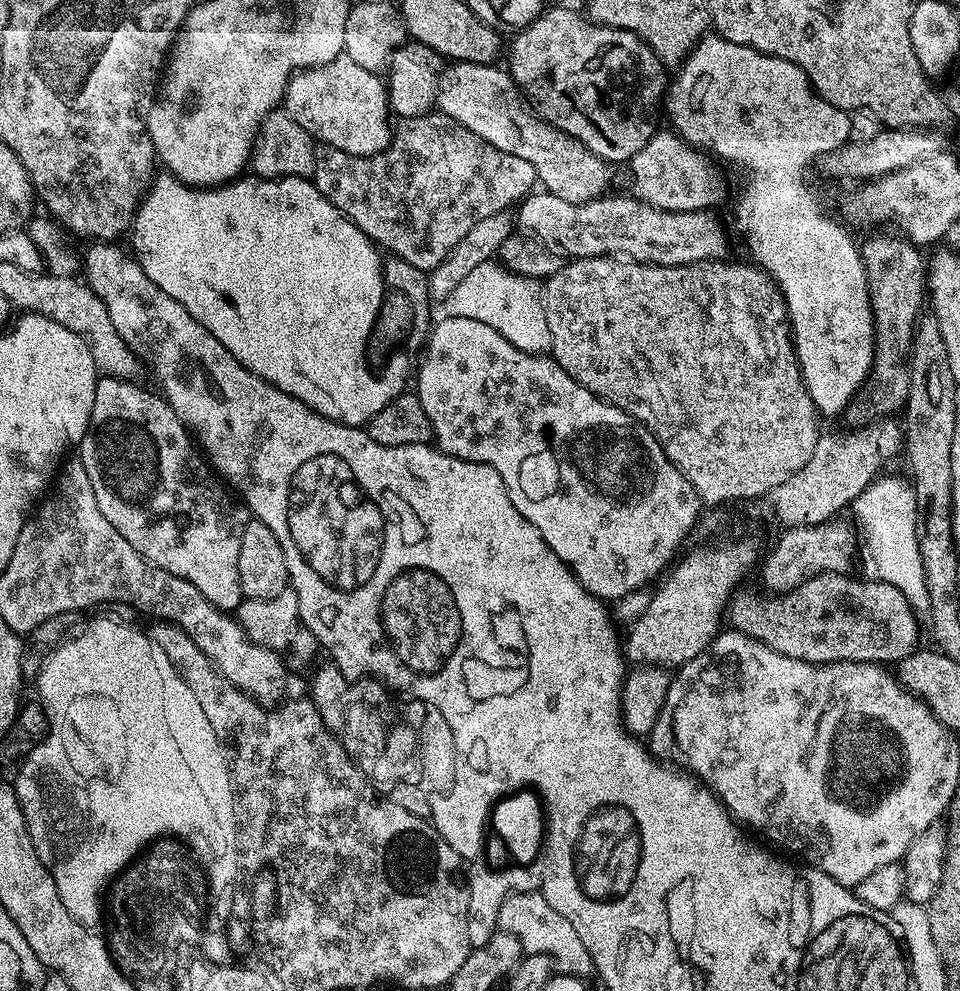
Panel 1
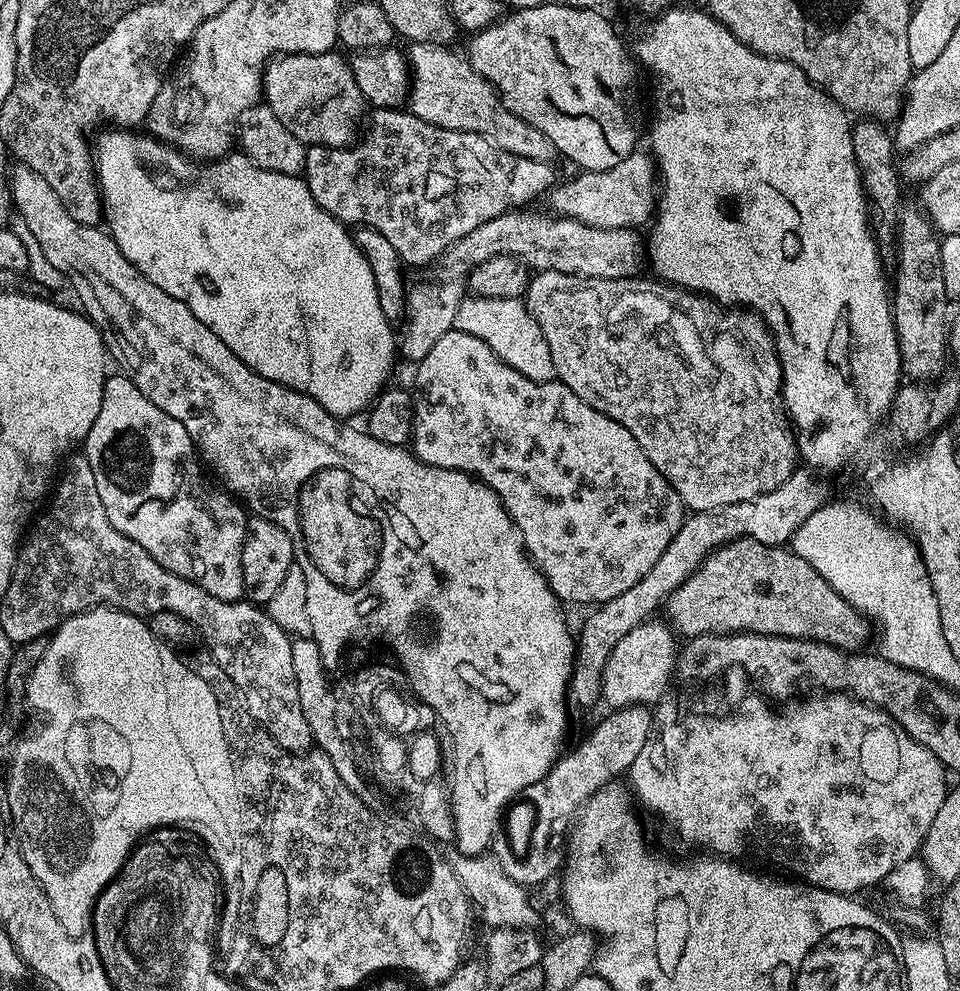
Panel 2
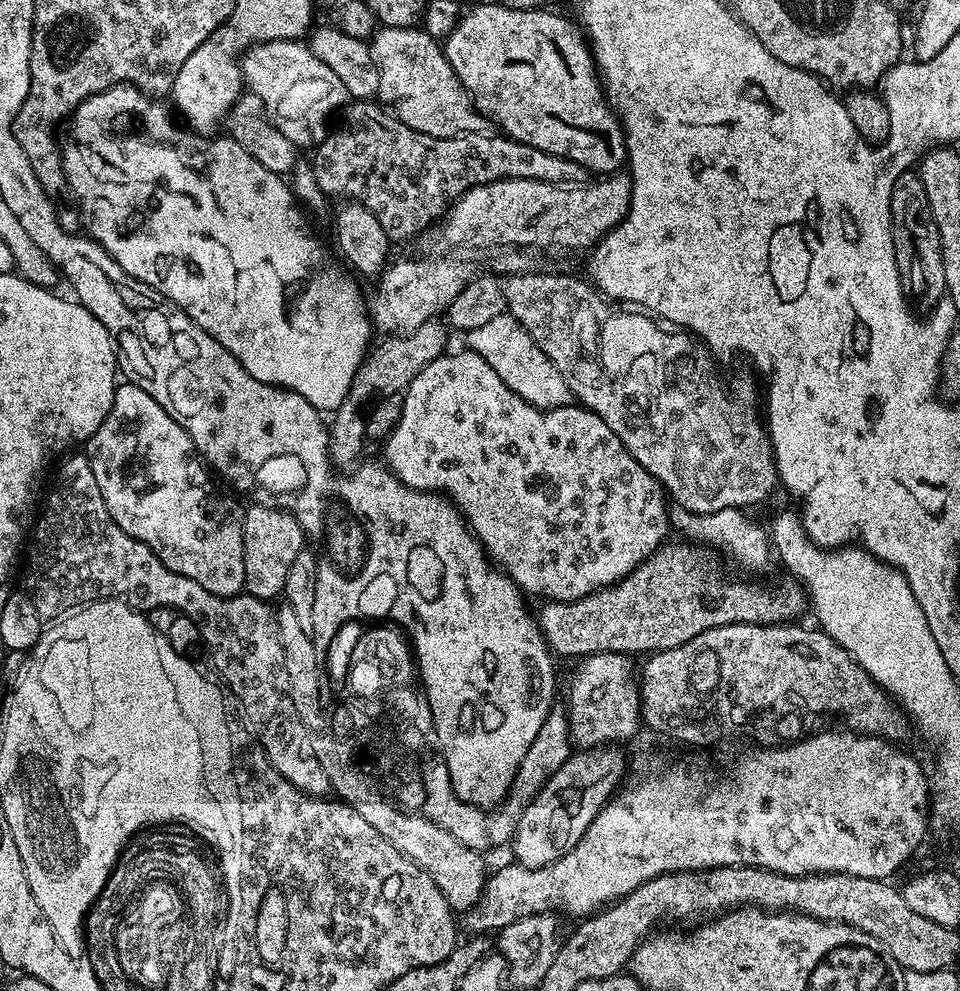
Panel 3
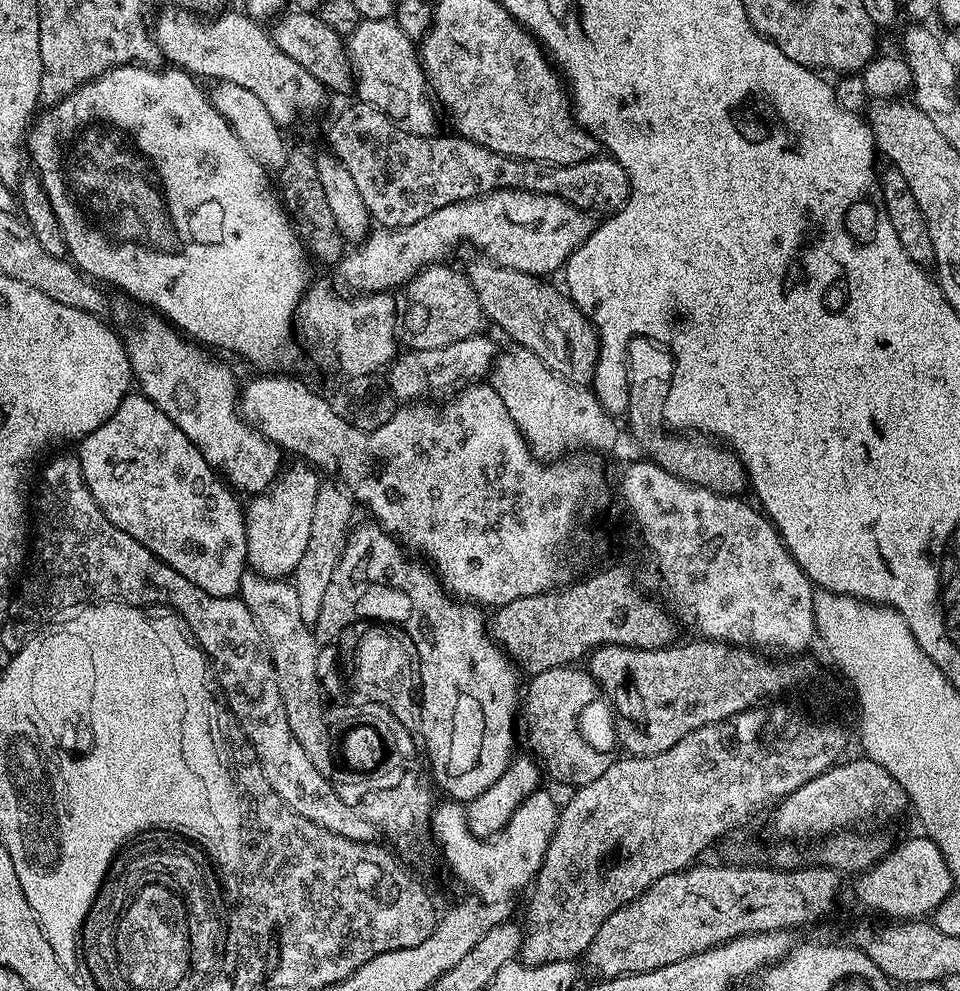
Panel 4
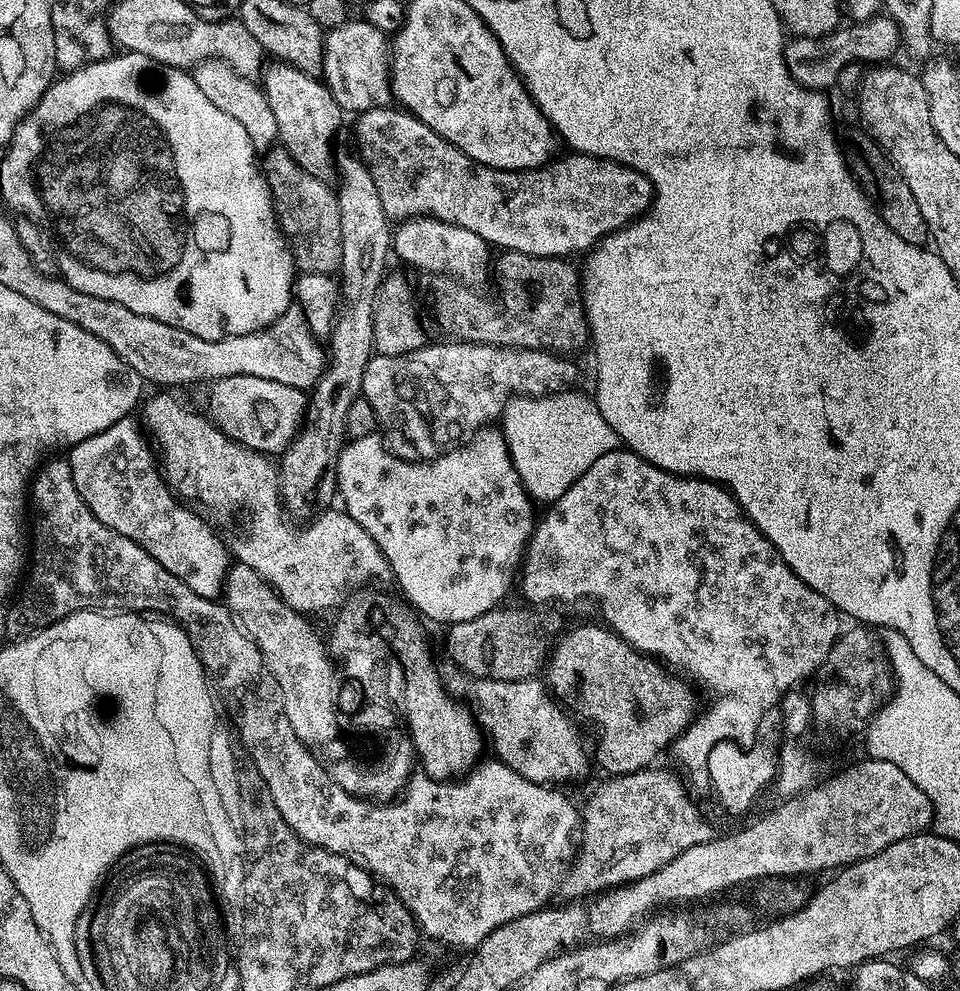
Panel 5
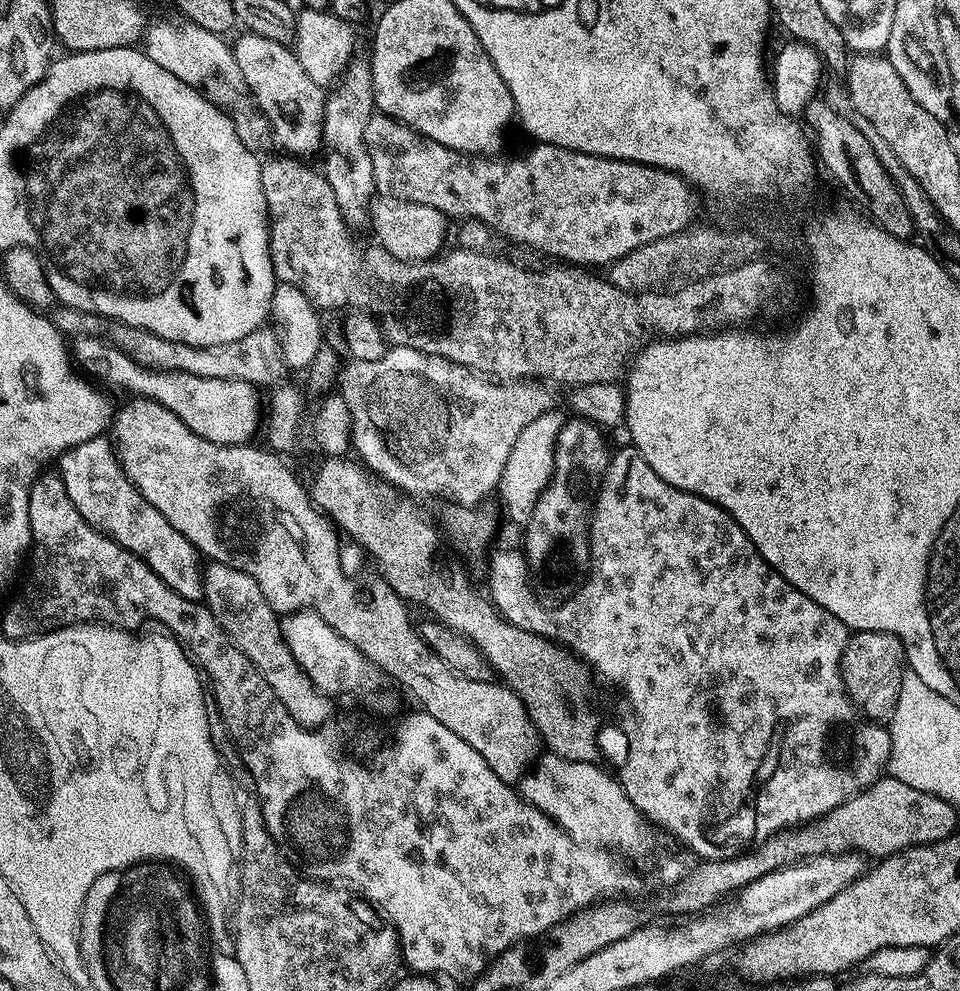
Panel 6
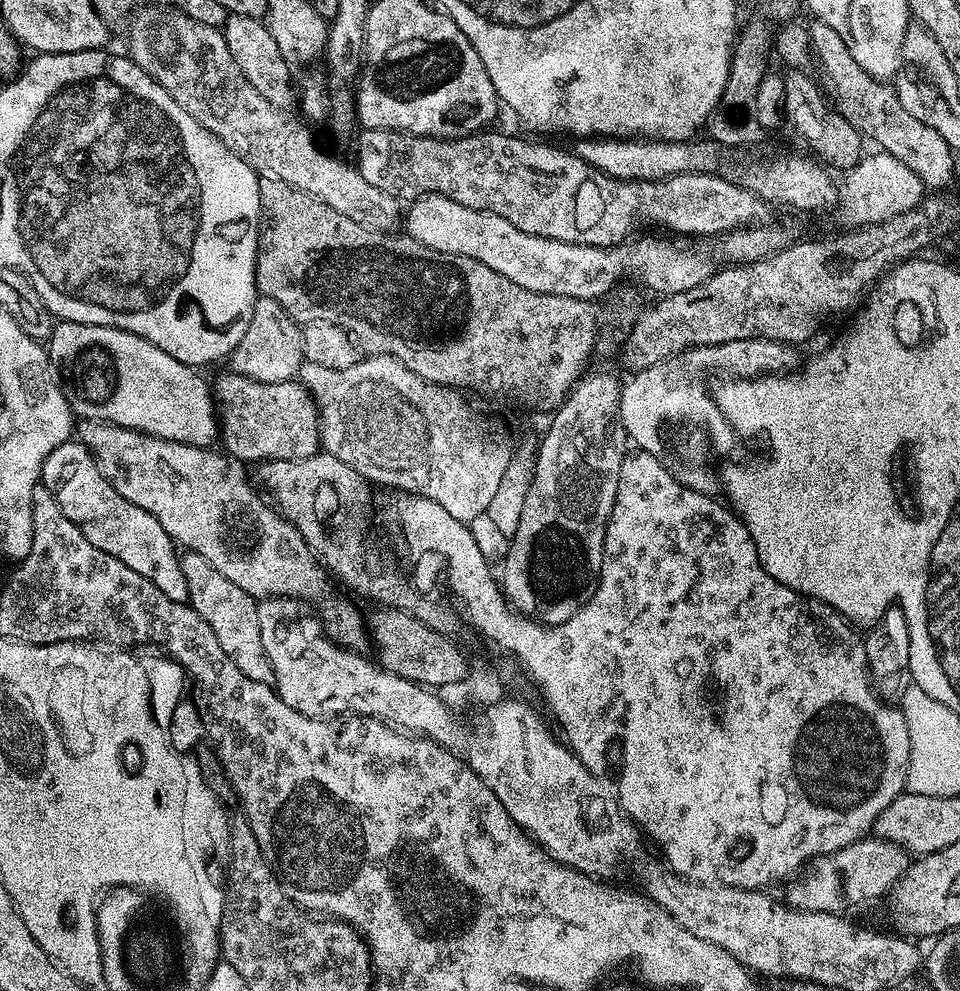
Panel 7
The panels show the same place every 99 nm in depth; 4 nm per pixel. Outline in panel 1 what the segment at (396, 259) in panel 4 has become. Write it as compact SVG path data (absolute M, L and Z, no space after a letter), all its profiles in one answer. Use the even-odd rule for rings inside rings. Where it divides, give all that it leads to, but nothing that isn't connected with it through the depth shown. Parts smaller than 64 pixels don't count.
M657 130L650 142L646 142L646 146L642 146L642 150L638 150L638 154L627 161L626 169L632 179L631 195L663 212L715 209L715 204L724 196L719 178L702 161L691 156L690 145L681 136L676 135L675 131L667 131Z

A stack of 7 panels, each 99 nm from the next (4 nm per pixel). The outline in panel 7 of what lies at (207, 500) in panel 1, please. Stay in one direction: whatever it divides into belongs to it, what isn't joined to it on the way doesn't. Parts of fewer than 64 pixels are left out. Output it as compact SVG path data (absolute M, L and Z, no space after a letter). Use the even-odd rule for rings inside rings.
M79 439L68 440L53 450L42 466L40 478L43 488L50 490L58 506L62 506L62 514L66 514L70 522L77 524L84 537L94 542L98 550L106 550L106 554L114 554L118 562L126 562L130 570L142 574L142 578L150 578L150 582L154 582L154 586L158 586L158 590L162 590L166 598L174 598L174 602L187 601L188 583L176 541L170 538L170 534L166 534L166 530L162 530L162 522L158 522L154 514L142 510L142 506L134 506L134 502L126 502L126 498L122 498L122 494L118 494L118 490L110 486L108 479L101 474L98 462L92 456L92 451L86 445L81 444Z

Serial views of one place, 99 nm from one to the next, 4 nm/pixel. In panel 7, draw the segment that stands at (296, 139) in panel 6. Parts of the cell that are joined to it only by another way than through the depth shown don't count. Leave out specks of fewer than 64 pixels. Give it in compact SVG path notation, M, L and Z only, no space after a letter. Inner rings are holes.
M230 14L225 20L222 31L229 47L230 56L241 70L250 86L258 91L262 98L276 108L287 109L296 98L296 89L292 86L291 65L285 59L278 44L274 41L267 25L259 18L250 15Z

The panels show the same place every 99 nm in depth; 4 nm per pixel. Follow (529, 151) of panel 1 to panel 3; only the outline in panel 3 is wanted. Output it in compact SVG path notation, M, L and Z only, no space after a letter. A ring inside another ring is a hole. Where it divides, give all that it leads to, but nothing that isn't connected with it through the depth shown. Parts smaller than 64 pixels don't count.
M377 27L370 47L372 63L378 70L376 96L379 103L403 124L410 126L410 130L418 130L434 138L485 131L484 113L476 107L472 95L462 86L458 74L454 74L443 47L423 27Z

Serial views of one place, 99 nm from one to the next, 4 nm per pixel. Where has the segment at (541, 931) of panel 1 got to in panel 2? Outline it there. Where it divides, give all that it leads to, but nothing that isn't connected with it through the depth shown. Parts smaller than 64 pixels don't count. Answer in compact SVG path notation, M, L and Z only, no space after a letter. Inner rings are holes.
M485 854L482 856L457 855L451 861L454 874L468 896L471 907L480 911L482 919L493 928L530 928L535 929L540 920L540 912L532 905L528 897L529 889L525 885L514 882L500 869L500 862L495 856Z

